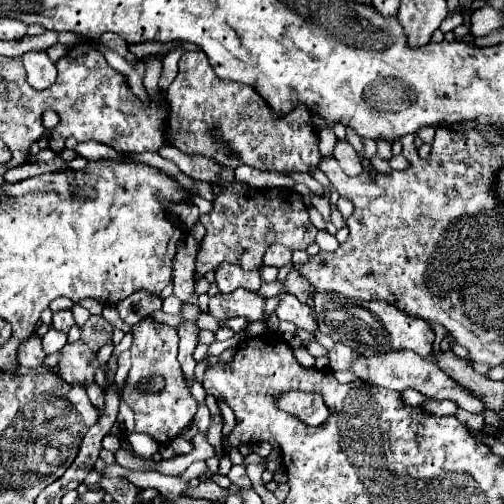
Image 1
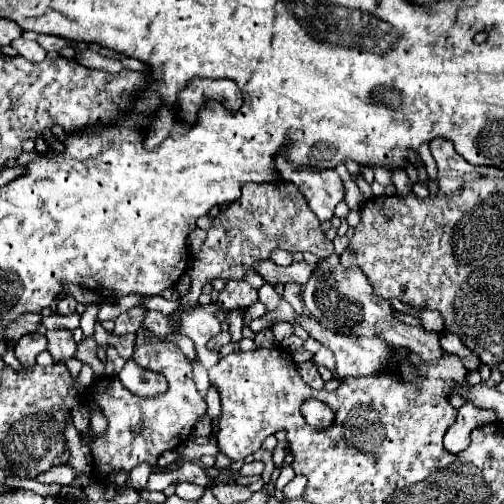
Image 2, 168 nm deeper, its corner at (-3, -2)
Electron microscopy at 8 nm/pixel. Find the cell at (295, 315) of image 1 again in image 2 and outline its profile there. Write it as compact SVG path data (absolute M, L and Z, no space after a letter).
M263 284L259 290L259 302L263 302L265 304L265 308L271 312L271 310L275 310L277 308L277 304L279 304L279 294L275 292L275 288L271 286L271 284Z

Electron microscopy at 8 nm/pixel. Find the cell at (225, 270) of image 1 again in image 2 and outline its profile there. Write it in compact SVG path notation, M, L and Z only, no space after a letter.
M229 280L227 286L219 292L217 304L223 310L233 308L249 308L257 302L257 290L251 288L245 280Z

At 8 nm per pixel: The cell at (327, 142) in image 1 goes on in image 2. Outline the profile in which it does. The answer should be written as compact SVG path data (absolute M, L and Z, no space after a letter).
M339 164L334 169L344 183L346 194L344 202L350 210L358 210L365 201L360 193L358 186L351 180L350 174L344 164Z

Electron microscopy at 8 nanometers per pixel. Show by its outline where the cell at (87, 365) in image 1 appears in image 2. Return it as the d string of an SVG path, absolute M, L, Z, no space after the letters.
M51 330L45 334L47 350L51 352L55 362L65 362L67 358L75 356L77 344L73 342L73 332L69 330Z

